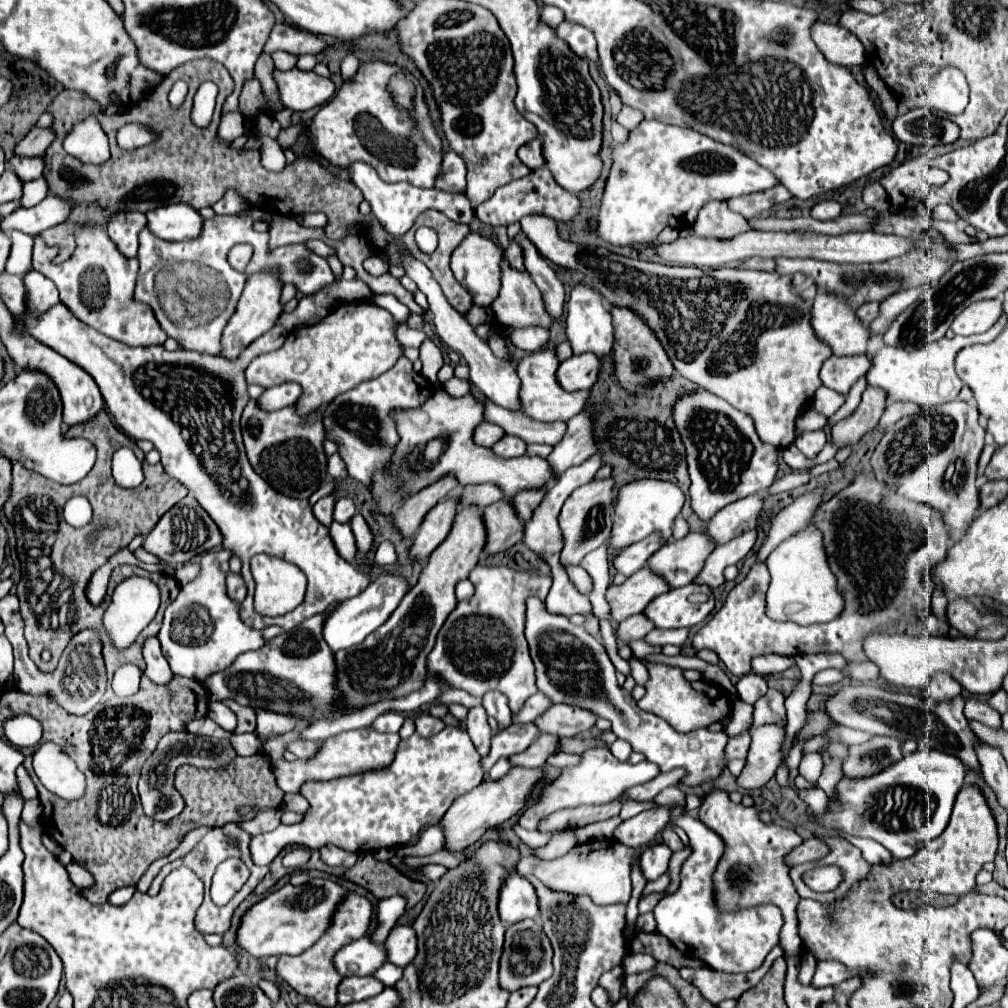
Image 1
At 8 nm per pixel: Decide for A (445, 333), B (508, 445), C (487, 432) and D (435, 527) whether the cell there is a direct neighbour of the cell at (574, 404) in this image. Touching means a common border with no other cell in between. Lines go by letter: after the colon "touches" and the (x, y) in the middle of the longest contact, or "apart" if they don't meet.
A: touches (520, 387)
B: apart
C: apart
D: apart

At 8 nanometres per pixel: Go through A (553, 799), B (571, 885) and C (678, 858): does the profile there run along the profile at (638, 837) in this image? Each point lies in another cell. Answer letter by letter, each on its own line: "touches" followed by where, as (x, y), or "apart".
A: apart
B: touches (626, 845)
C: apart

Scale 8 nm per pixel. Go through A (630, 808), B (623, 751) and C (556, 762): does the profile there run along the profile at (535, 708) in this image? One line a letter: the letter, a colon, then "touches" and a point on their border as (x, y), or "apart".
A: apart
B: apart
C: apart

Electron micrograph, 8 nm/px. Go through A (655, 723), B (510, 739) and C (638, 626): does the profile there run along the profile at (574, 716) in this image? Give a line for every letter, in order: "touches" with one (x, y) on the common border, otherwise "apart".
A: touches (578, 706)
B: touches (536, 727)
C: apart

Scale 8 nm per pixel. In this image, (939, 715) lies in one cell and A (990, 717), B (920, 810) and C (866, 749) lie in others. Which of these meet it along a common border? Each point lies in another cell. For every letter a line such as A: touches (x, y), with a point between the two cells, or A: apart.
A: touches (963, 710)
B: touches (949, 753)
C: touches (888, 736)

